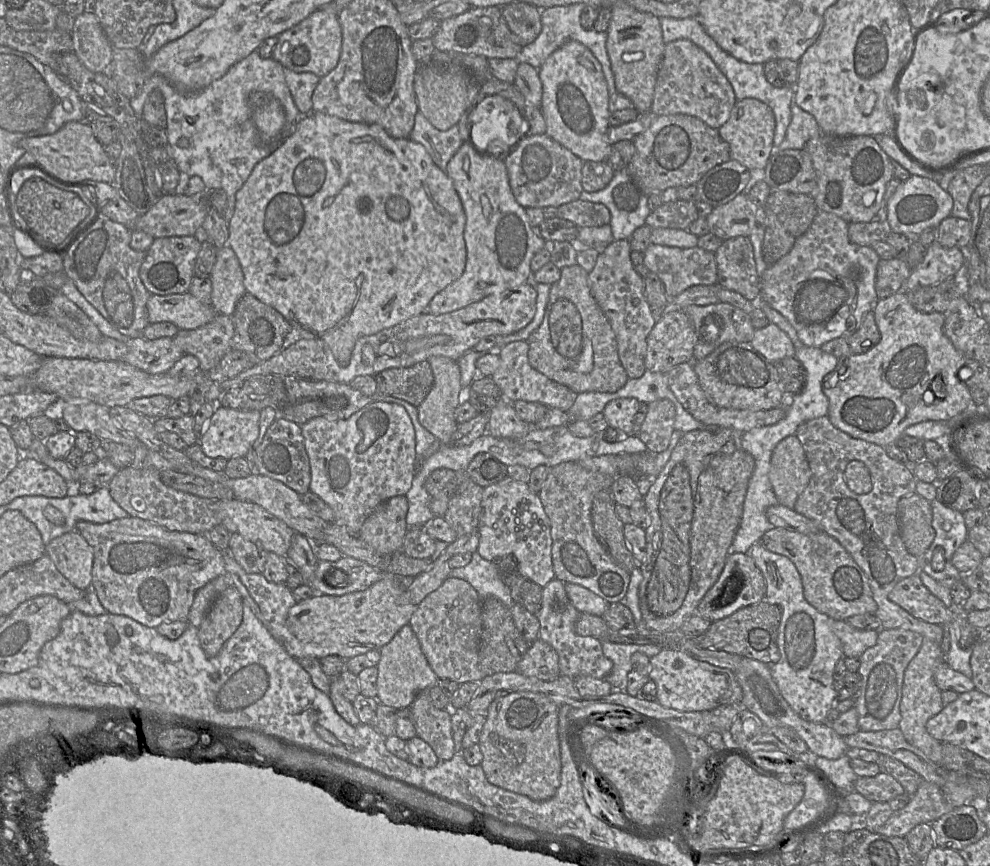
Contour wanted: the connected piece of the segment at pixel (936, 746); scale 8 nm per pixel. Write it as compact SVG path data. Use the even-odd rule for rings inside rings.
M924 639L918 653L913 657L905 670L900 701L901 720L899 728L905 739L938 765L941 765L942 743L929 734L926 729L926 723L943 709L942 691L937 687L934 680L935 671L943 662L946 662L946 656L940 644Z

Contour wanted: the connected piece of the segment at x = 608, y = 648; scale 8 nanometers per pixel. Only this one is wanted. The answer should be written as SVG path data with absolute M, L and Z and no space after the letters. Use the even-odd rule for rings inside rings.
M602 641L604 655L613 663L612 671L603 679L608 681L614 691L626 692L627 676L631 670L631 656L640 652L649 658L658 654L662 646L657 643L635 644Z

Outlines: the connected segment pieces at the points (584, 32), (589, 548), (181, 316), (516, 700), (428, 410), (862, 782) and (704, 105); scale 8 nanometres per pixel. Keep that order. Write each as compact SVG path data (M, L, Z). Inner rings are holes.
M576 2L568 5L553 6L541 9L542 29L540 34L534 41L523 46L515 59L518 60L519 63L525 62L539 69L545 60L550 56L550 54L562 46L566 41L576 40L590 49L590 51L602 65L602 70L608 86L610 114L618 110L634 108L632 102L616 89L611 62L606 49L608 32L599 32L594 28L585 29L581 25L581 13L585 6L586 4L584 3Z
M577 462L552 467L538 496L550 522L555 578L583 586L609 603L623 602L631 573L612 558L597 538L591 516L592 501L600 491L610 491L615 477L583 468Z
M189 292L165 296L151 294L147 312L149 324L171 322L179 330L199 328L217 315L212 305L201 303Z
M510 692L496 697L488 707L478 742L483 754L481 766L488 781L535 801L551 798L560 786L561 754L558 734L559 706L539 692Z
M433 356L428 361L434 382L423 402L417 407L418 419L421 425L442 445L451 445L451 438L458 425L455 420L455 410L465 395L465 389L461 385L459 365L457 361L442 356Z
M883 770L873 777L858 777L855 791L871 802L889 802L905 793L903 786Z
M687 39L665 45L651 107L654 115L686 114L719 129L728 121L736 102L732 85L703 49Z

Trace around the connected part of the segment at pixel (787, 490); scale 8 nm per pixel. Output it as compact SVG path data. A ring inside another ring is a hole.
M795 434L784 438L773 451L769 470L778 504L793 509L809 479L810 468L799 439Z

